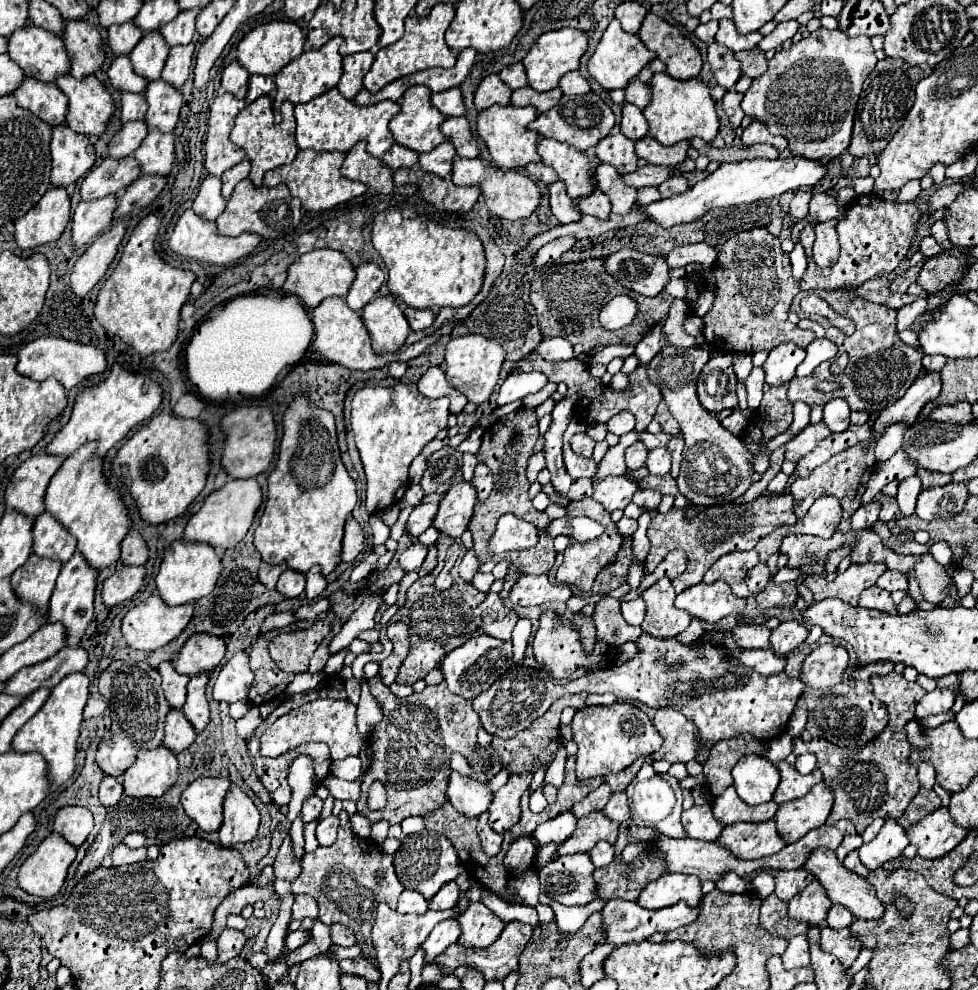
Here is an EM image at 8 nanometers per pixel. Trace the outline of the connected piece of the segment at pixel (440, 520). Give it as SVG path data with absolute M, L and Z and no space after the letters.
M469 481L453 485L439 503L437 515L433 519L433 527L439 529L439 533L461 537L461 533L467 529L467 523L471 519L475 501L477 501L477 493Z

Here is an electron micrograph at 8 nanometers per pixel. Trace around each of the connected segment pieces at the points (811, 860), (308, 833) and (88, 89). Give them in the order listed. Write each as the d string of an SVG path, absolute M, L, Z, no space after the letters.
M817 847L817 849L813 849L813 851L807 855L807 861L805 861L803 869L815 875L815 879L825 887L827 897L829 897L833 903L839 903L839 905L847 907L855 917L861 917L861 919L881 917L881 913L883 913L883 903L877 899L873 885L867 883L867 881L865 881L863 877L859 877L857 873L847 871L845 865L837 859L835 851L827 849L827 847Z
M307 823L307 827L305 827L305 853L313 853L315 849L317 849L317 841L315 841L315 825L317 823Z
M61 75L55 83L69 99L65 123L77 133L99 137L115 109L111 95L101 81L95 75L85 75L83 79Z

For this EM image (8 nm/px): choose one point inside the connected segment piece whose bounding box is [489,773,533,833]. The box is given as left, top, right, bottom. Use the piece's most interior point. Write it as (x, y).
(504, 811)

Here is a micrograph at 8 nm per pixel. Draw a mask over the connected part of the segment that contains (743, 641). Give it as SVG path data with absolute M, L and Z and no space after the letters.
M737 625L731 629L733 641L743 647L743 649L769 649L769 629L763 627L747 627L747 625Z

